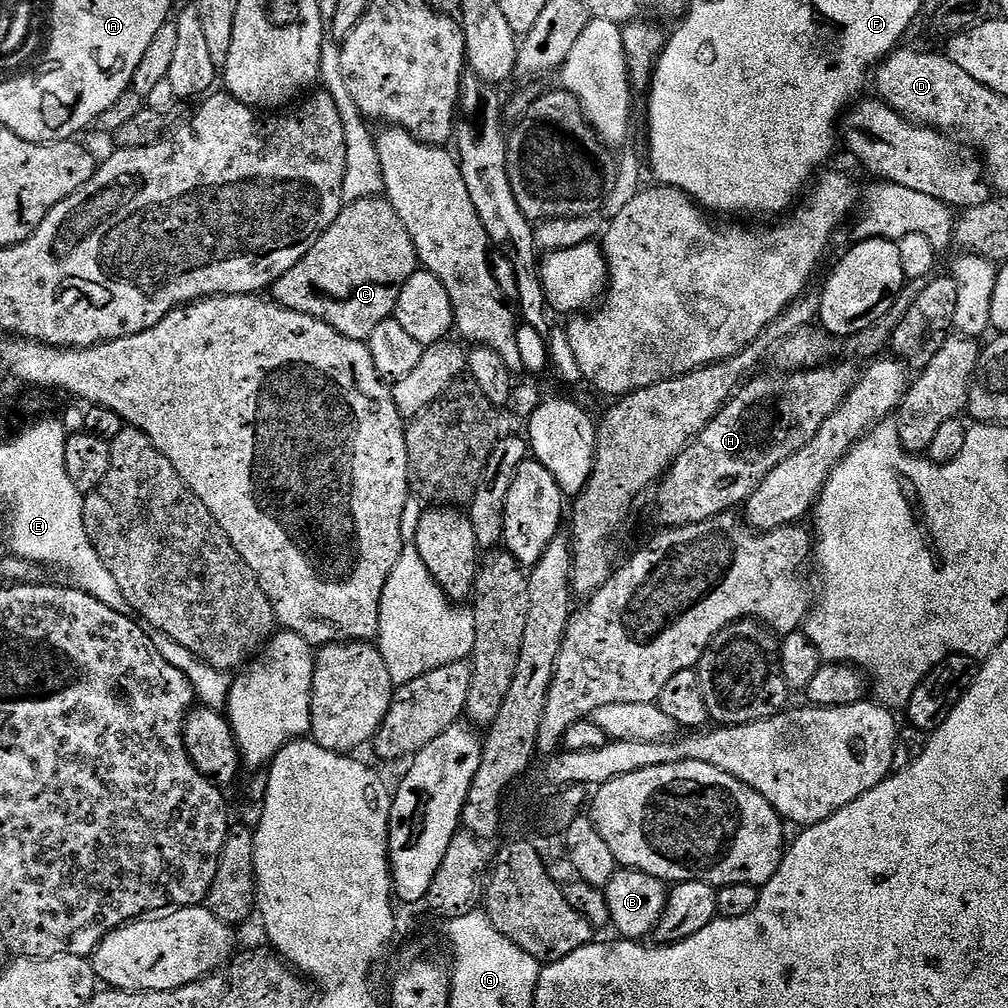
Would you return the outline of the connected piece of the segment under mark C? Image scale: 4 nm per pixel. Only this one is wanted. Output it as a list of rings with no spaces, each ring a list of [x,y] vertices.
[[[387,199],[354,200],[345,203],[338,218],[334,218],[332,225],[312,243],[308,253],[297,264],[290,266],[282,278],[272,283],[270,296],[283,308],[326,322],[346,338],[367,341],[374,326],[395,313],[402,286],[417,270],[418,257],[414,242]]]

